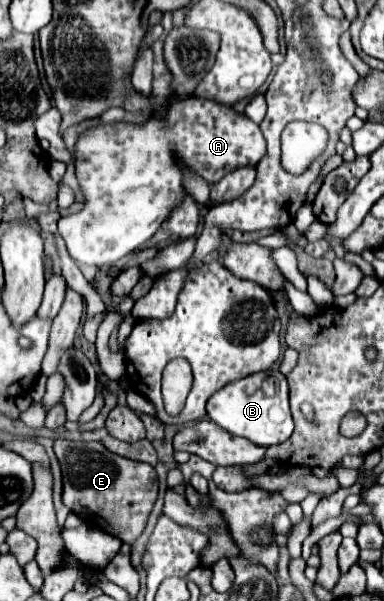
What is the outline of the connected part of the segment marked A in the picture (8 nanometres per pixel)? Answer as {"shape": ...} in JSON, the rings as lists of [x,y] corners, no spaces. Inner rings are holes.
{"shape":[[[190,97],[172,105],[164,119],[150,119],[144,125],[112,123],[100,125],[84,133],[76,143],[76,177],[86,195],[86,205],[80,213],[60,217],[58,233],[66,241],[68,253],[82,265],[110,267],[118,259],[126,257],[140,245],[144,245],[160,227],[160,223],[170,215],[170,211],[182,201],[186,189],[182,185],[182,173],[176,163],[176,155],[196,169],[210,185],[220,181],[226,173],[242,165],[256,165],[266,153],[266,141],[260,127],[246,115],[236,113],[216,101],[202,101]]]}

